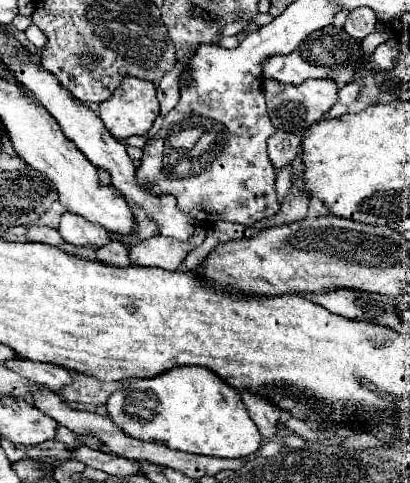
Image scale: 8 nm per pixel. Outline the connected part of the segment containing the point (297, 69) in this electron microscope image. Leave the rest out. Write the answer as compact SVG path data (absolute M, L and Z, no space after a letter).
M326 26L324 30L316 30L308 38L304 38L302 46L296 48L292 54L276 56L264 62L264 76L292 86L298 86L310 78L328 78L334 80L338 88L344 88L346 84L358 82L364 76L368 60L370 58L364 54L362 44L356 38L350 38L344 28Z

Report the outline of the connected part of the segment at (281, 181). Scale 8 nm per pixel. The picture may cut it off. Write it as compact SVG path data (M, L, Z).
M290 166L278 170L278 178L276 178L276 194L278 194L278 202L284 202L284 196L288 194L288 190L292 188L290 184Z

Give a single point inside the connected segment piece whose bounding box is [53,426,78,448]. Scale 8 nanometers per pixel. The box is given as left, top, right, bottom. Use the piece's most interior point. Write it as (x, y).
(63, 434)

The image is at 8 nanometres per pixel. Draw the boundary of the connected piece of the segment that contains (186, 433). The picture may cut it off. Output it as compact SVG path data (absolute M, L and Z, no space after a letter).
M180 366L154 378L134 378L112 394L106 406L116 426L128 432L128 436L162 442L172 450L218 458L244 458L254 454L262 442L238 392L212 370L200 366Z

